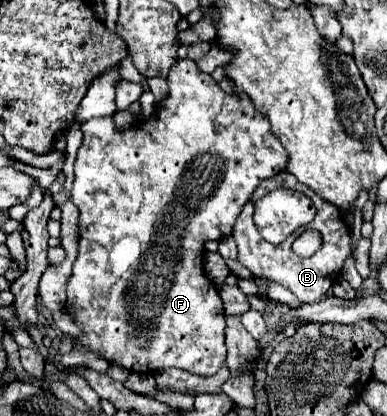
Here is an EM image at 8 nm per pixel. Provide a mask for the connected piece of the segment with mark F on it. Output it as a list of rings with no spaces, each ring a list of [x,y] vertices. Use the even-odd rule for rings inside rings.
[[[191,59],[177,61],[171,67],[171,73],[167,75],[169,85],[169,97],[163,99],[155,113],[145,121],[137,121],[133,127],[119,131],[113,123],[113,117],[95,117],[91,121],[81,123],[83,131],[83,143],[77,151],[75,159],[75,181],[73,181],[73,203],[79,209],[79,245],[77,245],[77,259],[73,263],[73,271],[67,283],[67,303],[65,311],[77,321],[77,325],[83,329],[83,337],[77,341],[91,347],[99,357],[107,359],[109,363],[121,365],[129,371],[137,373],[155,373],[159,369],[177,367],[185,369],[189,373],[209,377],[215,375],[221,365],[227,359],[225,349],[225,311],[219,297],[217,287],[207,279],[203,269],[203,243],[207,239],[223,239],[225,235],[231,235],[231,229],[247,201],[253,199],[253,191],[259,187],[261,181],[273,177],[279,171],[285,171],[287,167],[287,151],[283,149],[281,141],[271,133],[271,125],[267,117],[263,117],[259,111],[255,111],[249,97],[241,95],[227,95],[221,91],[221,87],[213,81],[211,75],[199,73],[195,63]]]

